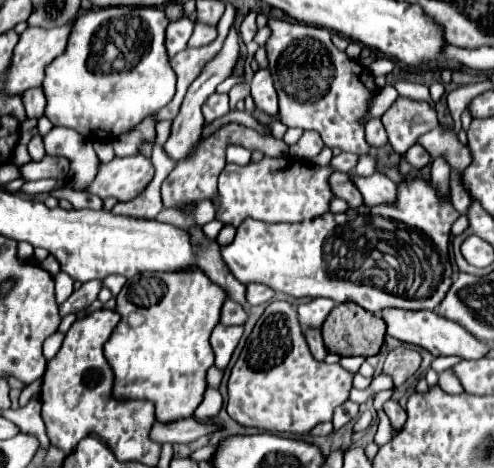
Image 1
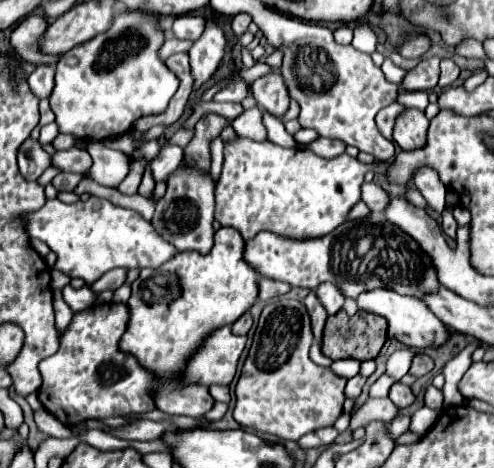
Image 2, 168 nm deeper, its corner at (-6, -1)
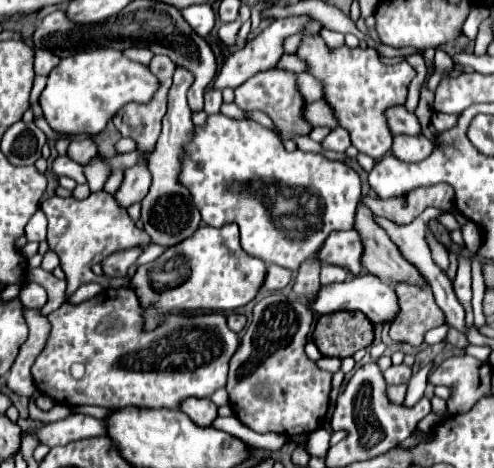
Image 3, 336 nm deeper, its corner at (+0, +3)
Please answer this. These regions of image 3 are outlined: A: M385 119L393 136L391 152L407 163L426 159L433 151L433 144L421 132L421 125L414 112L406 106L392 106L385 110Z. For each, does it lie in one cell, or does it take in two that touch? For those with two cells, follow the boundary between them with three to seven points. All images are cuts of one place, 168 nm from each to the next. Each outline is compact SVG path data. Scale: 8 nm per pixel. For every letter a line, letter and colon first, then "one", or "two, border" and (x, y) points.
A: two, border (420, 132), (415, 134), (398, 133), (393, 136)

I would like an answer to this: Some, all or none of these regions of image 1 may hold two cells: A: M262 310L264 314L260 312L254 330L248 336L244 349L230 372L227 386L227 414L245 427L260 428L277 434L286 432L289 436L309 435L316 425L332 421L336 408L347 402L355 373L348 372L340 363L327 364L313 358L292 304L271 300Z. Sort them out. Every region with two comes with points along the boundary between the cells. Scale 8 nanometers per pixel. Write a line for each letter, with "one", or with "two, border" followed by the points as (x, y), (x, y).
A: one

